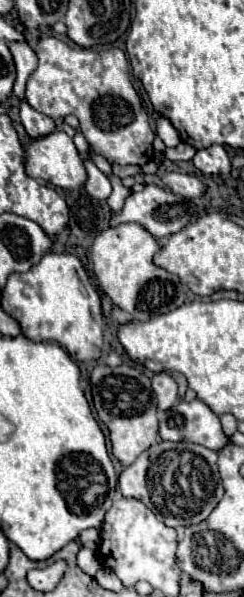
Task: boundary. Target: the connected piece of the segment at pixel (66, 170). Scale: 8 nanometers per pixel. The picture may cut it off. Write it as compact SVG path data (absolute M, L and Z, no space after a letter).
M61 129L53 131L47 137L33 139L29 145L25 145L25 155L27 155L27 163L25 163L27 175L37 181L43 181L43 183L49 183L49 185L61 187L61 189L77 189L87 183L87 171L85 171L83 159L79 155L73 139Z

